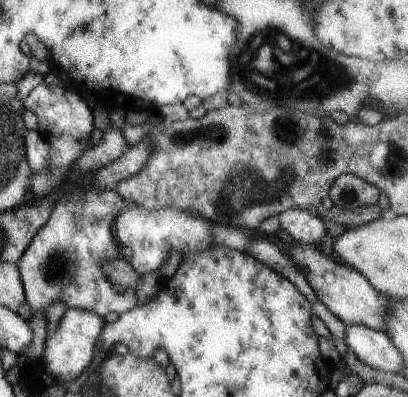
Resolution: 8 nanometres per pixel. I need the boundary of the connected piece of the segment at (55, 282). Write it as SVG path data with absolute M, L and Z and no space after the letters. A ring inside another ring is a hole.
M83 184L81 189L74 189L69 194L63 194L57 200L47 224L33 237L18 263L21 282L25 290L25 300L34 312L39 310L45 312L53 302L61 302L68 309L88 310L104 317L108 312L123 314L140 304L134 290L126 288L123 292L115 291L111 280L108 280L103 272L103 264L107 260L121 257L120 245L114 234L114 220L125 206L139 207L139 204L121 198L116 191L91 188L89 184ZM75 280L77 280L77 290L65 290Z

